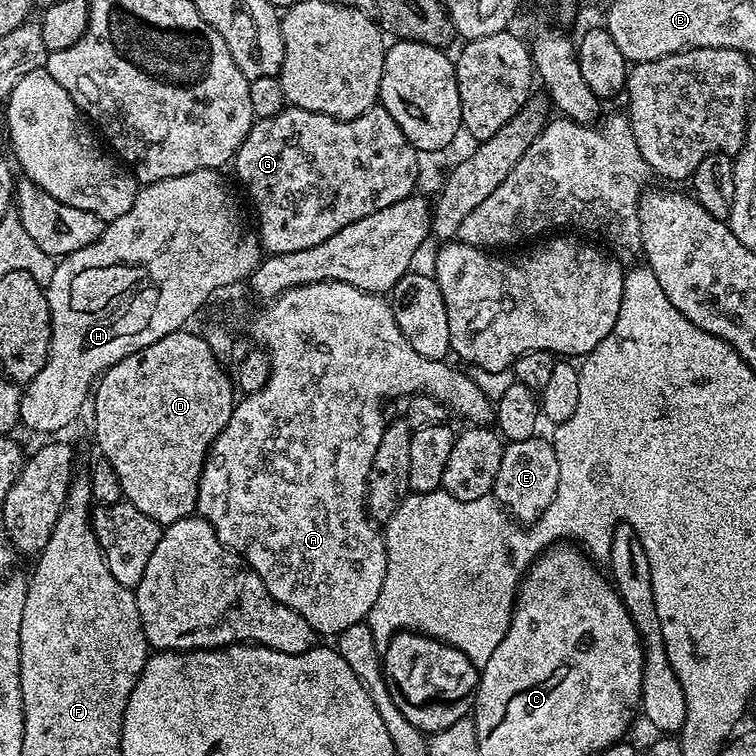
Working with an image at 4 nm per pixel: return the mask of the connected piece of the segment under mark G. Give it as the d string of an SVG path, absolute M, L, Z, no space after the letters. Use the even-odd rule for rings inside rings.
M285 106L273 117L257 119L253 123L250 134L246 134L242 146L236 151L234 169L236 168L236 176L240 179L241 186L248 191L248 196L256 207L256 220L260 223L258 235L261 249L265 253L277 256L290 254L294 250L310 250L310 246L318 246L318 242L326 242L326 238L338 234L342 226L350 226L350 222L358 222L358 218L366 218L366 214L374 214L374 210L386 210L386 206L394 206L394 202L402 202L402 198L413 195L417 191L416 175L420 172L419 158L421 159L417 148L406 138L406 134L402 134L398 122L394 122L394 118L390 118L386 109L379 106L373 106L371 110L356 116L353 120L335 120L326 114Z

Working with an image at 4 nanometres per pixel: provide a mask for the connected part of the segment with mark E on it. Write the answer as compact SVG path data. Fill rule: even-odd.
M537 434L522 442L505 443L502 466L498 466L498 478L494 495L501 508L520 522L537 520L550 506L558 490L558 454L554 454L551 439Z

